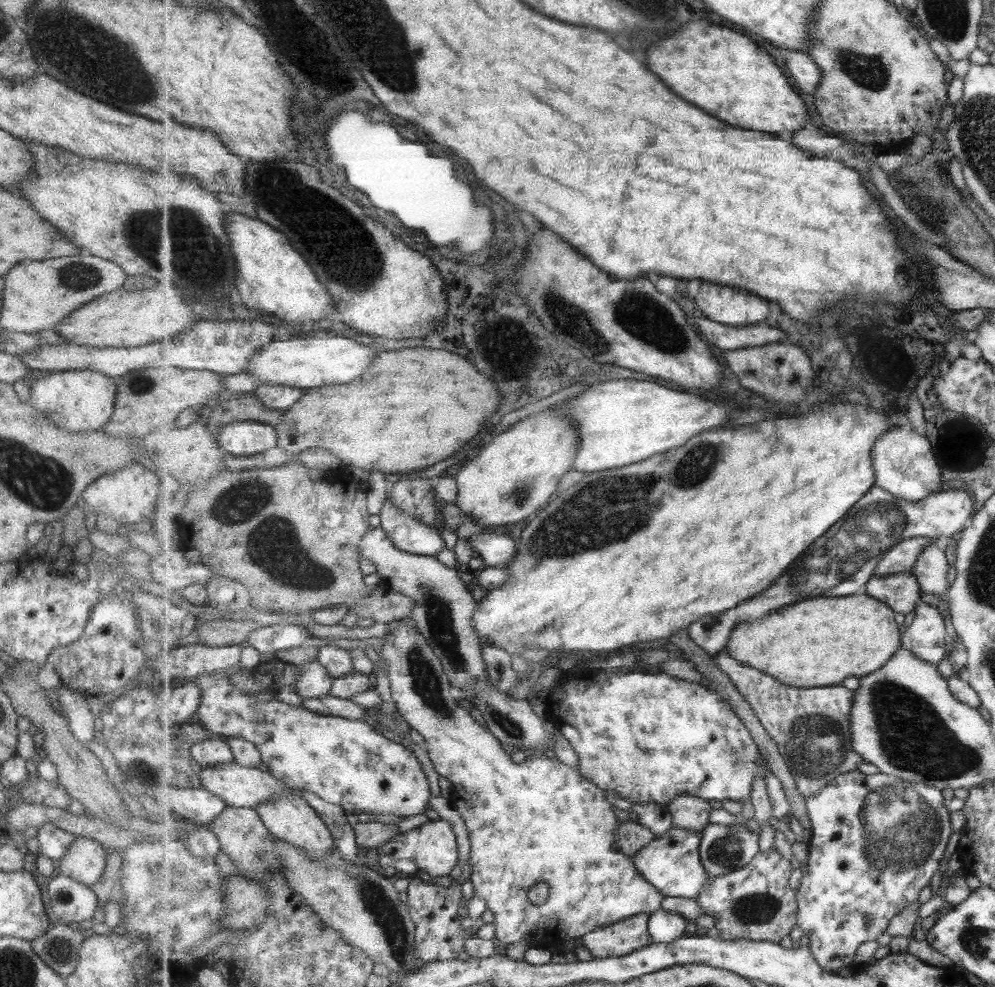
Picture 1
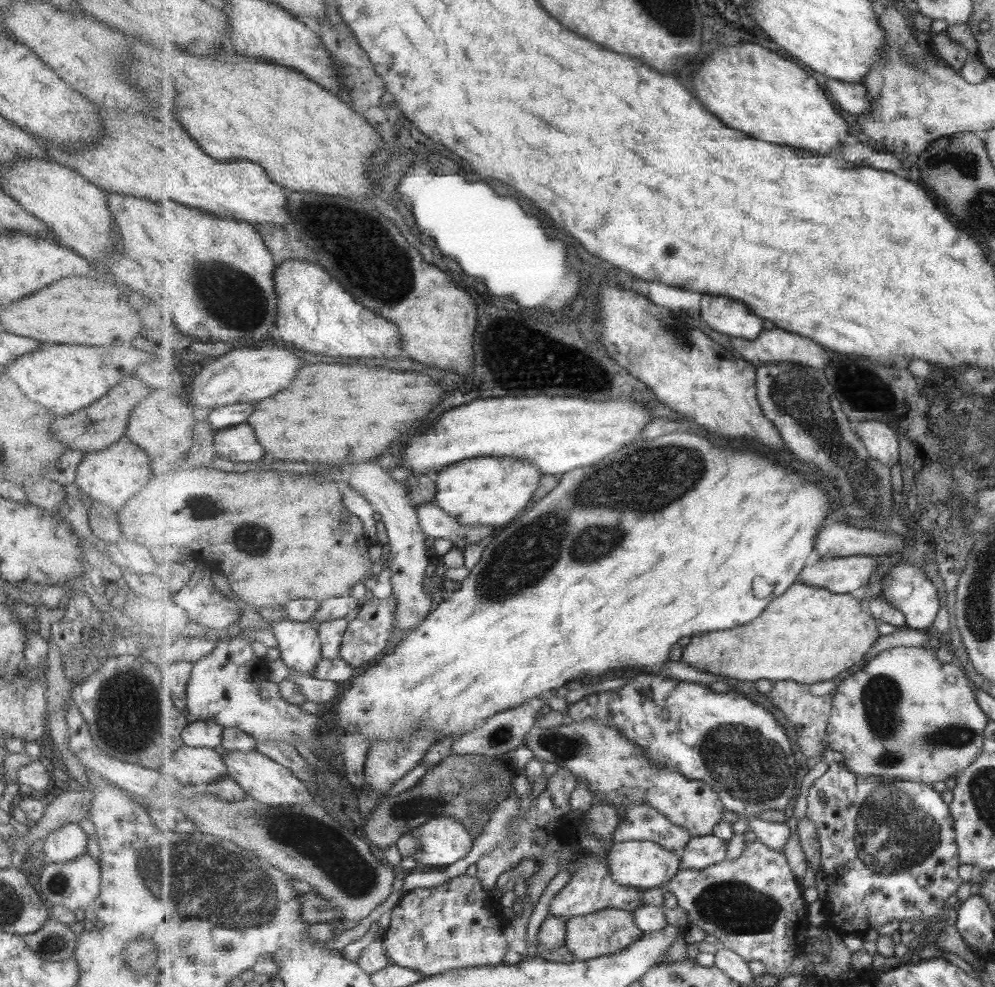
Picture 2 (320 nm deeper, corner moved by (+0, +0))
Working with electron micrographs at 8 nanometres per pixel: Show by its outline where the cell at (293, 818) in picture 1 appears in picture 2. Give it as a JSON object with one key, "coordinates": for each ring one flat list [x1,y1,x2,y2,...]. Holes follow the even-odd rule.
{"coordinates":[[257,750,252,751,226,751,223,757,228,768,228,775,235,779,257,802,265,805,295,805,313,804,314,792,306,782,303,782,286,766,275,762]]}

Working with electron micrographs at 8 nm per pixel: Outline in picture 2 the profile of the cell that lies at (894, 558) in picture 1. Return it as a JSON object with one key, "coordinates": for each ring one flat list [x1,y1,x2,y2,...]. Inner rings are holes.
{"coordinates":[[871,556,823,559,807,566,799,581,837,594,859,594,866,586,871,572,876,570]]}

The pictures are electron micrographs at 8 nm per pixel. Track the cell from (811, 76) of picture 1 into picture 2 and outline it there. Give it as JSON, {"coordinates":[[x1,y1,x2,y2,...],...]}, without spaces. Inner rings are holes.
{"coordinates":[[831,78,829,82,830,96,833,96,833,102,851,114,863,116,866,112,871,111,871,96,869,90,861,83,843,82]]}

